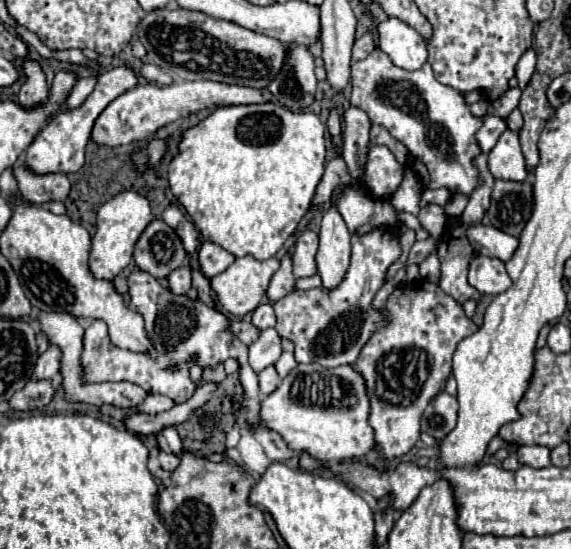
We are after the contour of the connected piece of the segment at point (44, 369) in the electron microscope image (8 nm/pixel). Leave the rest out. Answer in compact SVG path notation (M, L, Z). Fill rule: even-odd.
M50 344L46 352L40 354L36 368L34 368L34 378L46 378L60 382L60 366L62 366L62 350L56 344Z

